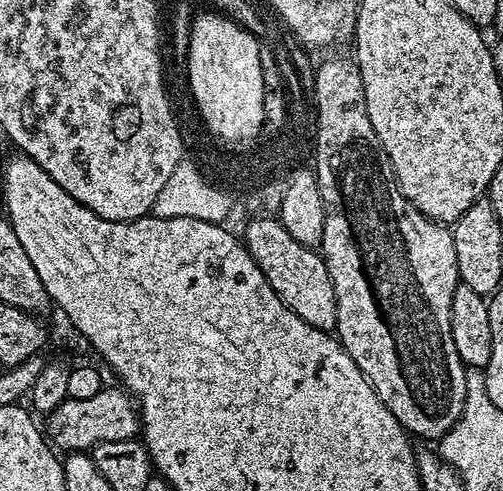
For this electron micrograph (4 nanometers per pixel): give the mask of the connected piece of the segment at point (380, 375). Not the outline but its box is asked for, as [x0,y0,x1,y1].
[313,59,467,442]

